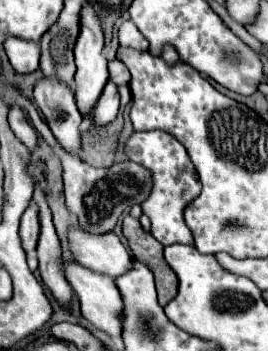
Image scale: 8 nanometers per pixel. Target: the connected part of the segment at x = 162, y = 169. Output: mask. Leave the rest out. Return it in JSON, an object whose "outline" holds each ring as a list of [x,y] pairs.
{"outline":[[[147,131],[147,133],[133,133],[131,139],[127,141],[125,153],[129,161],[141,163],[153,173],[153,181],[155,181],[153,191],[147,197],[147,201],[141,203],[143,213],[151,219],[151,235],[165,247],[173,243],[193,245],[195,243],[193,235],[183,221],[183,209],[191,199],[199,195],[201,183],[185,147],[165,131]]]}

